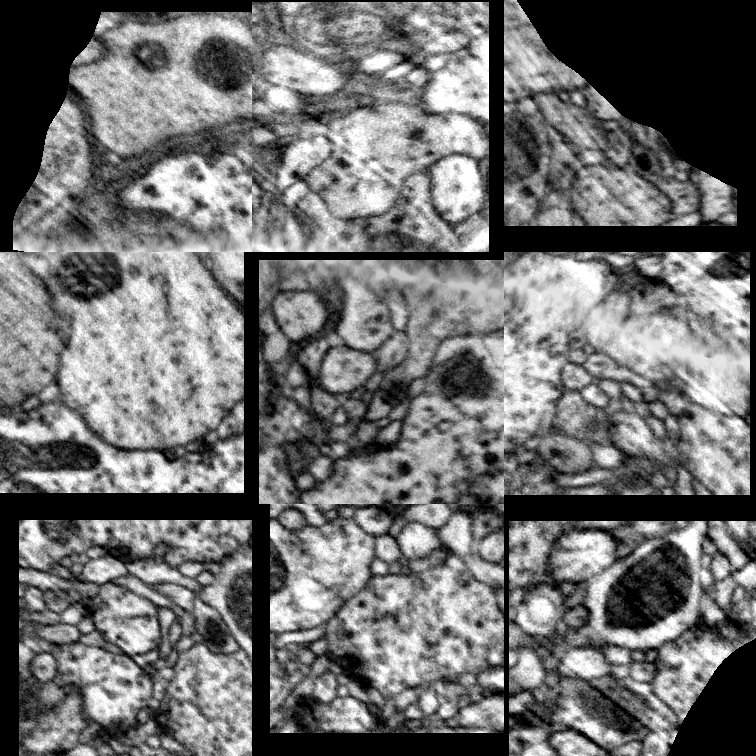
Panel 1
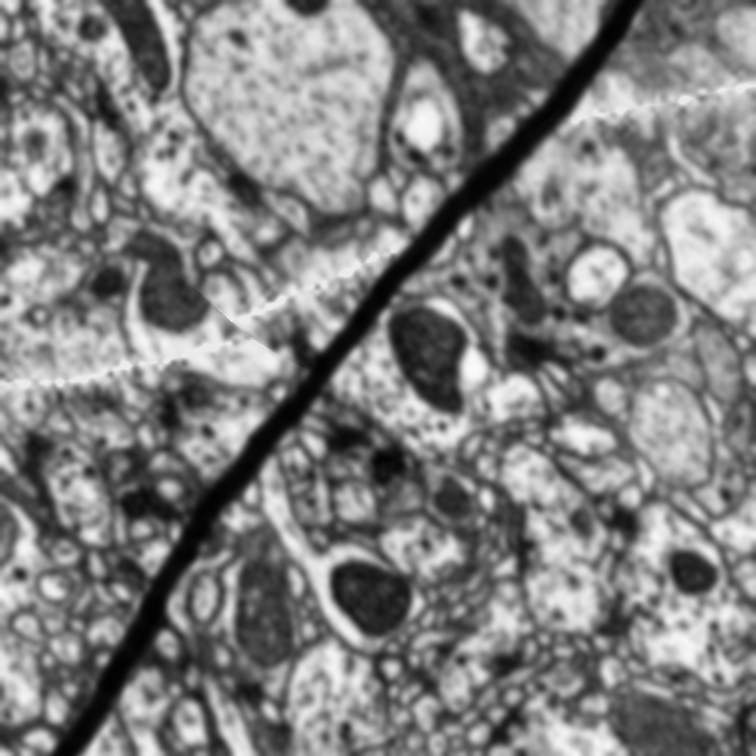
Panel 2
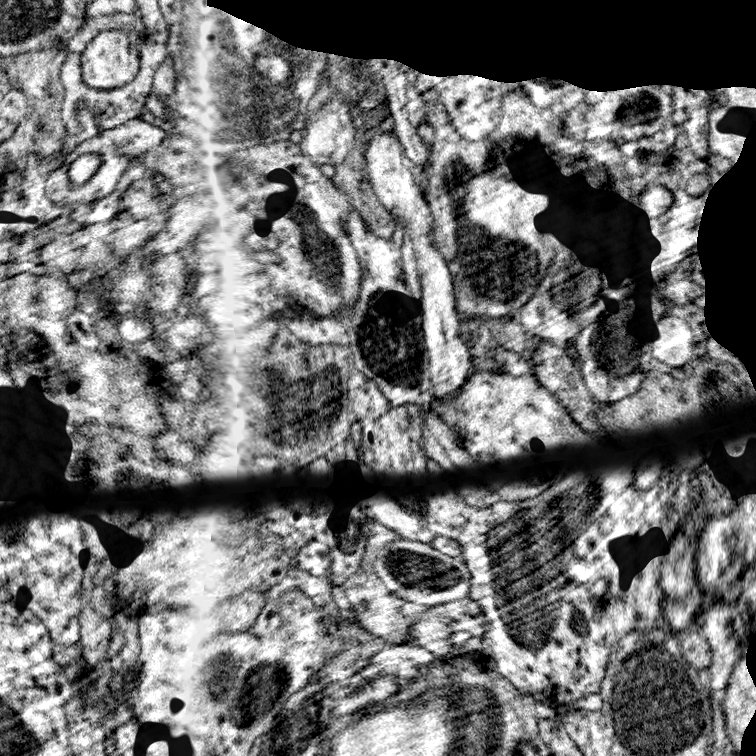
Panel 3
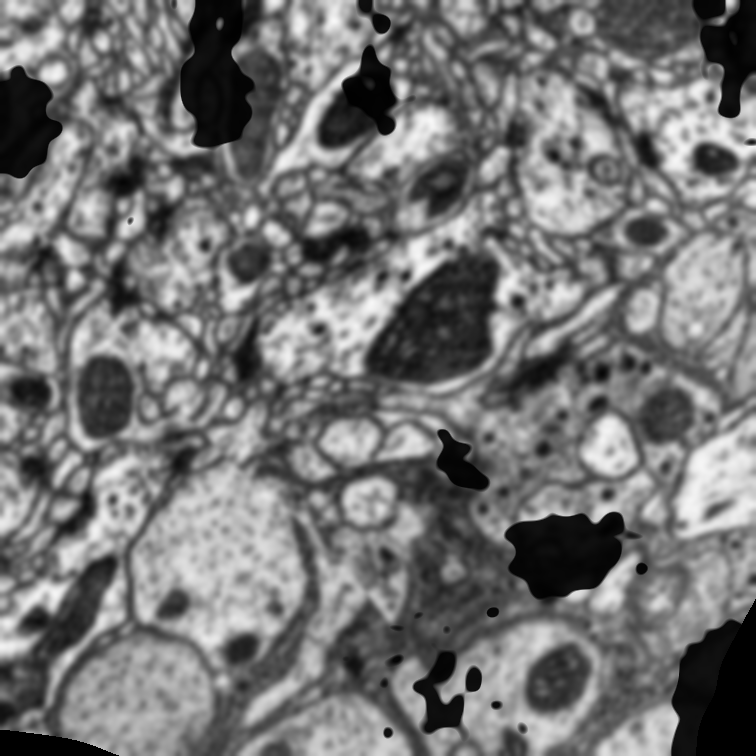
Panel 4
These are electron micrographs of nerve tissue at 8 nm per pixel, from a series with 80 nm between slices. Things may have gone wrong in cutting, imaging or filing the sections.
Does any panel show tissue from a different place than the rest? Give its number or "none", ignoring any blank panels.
3

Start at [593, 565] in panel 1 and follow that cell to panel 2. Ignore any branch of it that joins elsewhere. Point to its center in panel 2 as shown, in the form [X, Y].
[354, 502]

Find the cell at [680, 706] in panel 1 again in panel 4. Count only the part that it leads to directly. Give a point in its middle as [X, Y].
[327, 27]

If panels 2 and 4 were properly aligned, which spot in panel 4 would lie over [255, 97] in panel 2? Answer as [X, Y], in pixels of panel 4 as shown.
[189, 554]

